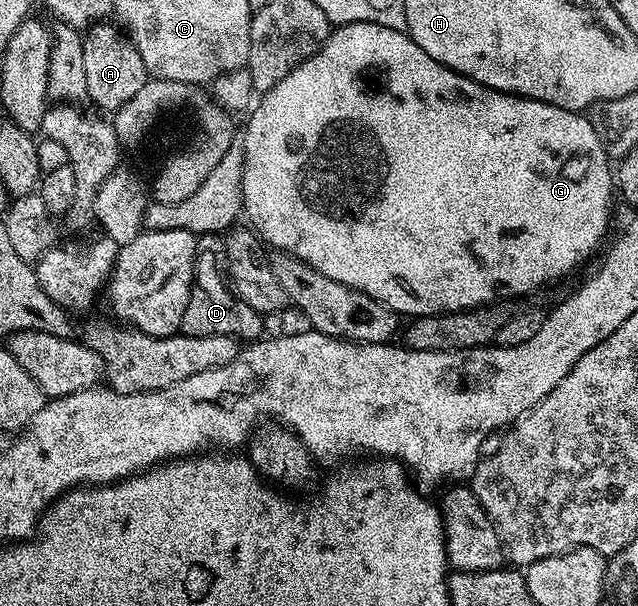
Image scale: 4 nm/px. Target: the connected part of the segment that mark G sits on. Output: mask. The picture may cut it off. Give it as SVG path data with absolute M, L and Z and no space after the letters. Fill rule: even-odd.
M368 22L335 26L317 53L293 68L285 80L260 98L250 111L252 114L247 127L241 130L242 213L252 222L254 233L276 251L291 254L309 264L321 272L321 276L329 276L329 280L337 280L337 284L365 292L365 296L373 296L373 300L385 304L394 314L408 319L424 318L430 314L477 310L481 306L507 300L503 298L523 298L573 273L599 245L604 245L607 221L611 218L613 166L603 141L597 132L593 132L590 117L574 110L557 108L548 102L490 90L488 86L482 86L480 82L433 60L433 56L422 50L404 31Z

